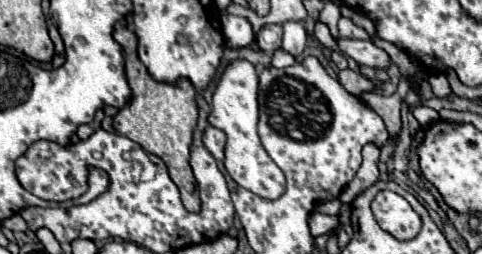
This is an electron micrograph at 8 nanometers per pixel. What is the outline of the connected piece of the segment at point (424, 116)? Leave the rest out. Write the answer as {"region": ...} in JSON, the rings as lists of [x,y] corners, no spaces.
{"region":[[[421,106],[421,110],[412,110],[412,113],[422,127],[426,127],[431,121],[436,122],[440,119],[437,111],[426,106]]]}

